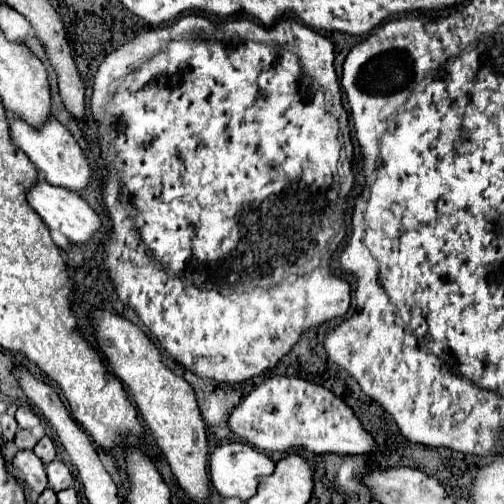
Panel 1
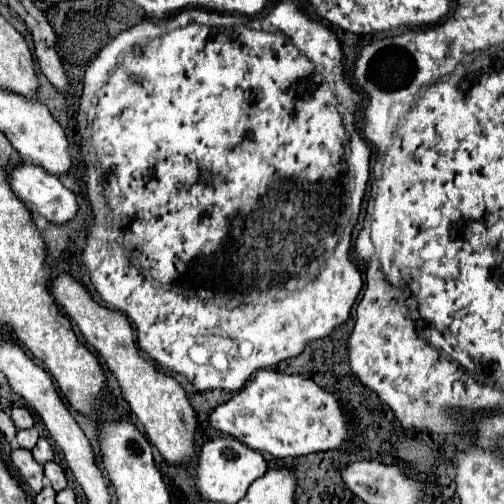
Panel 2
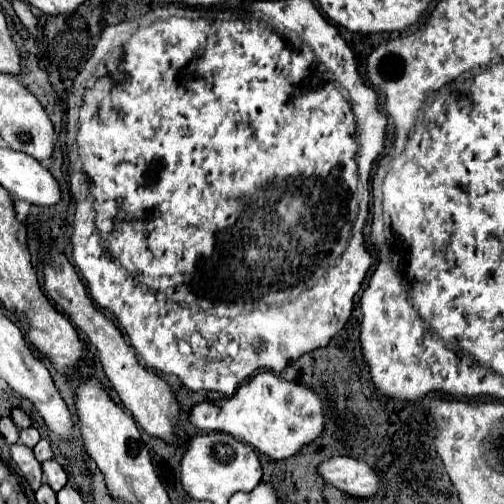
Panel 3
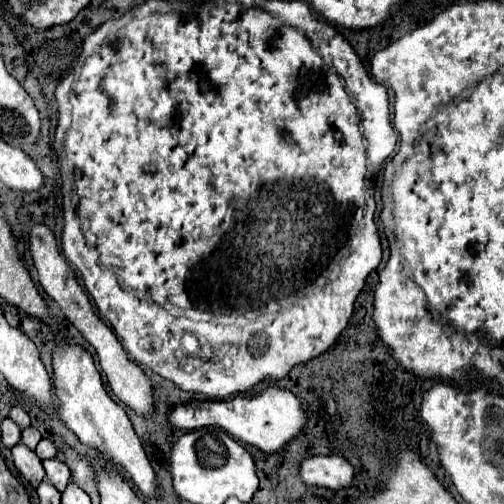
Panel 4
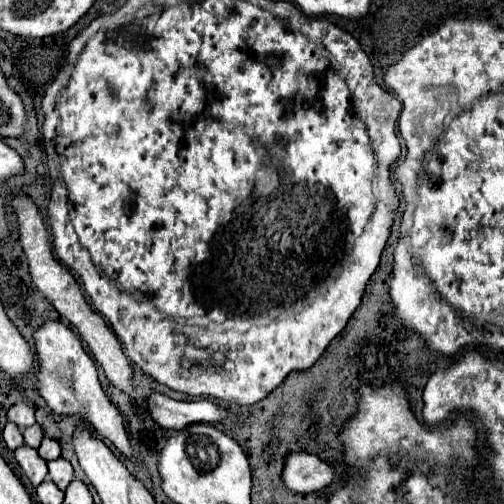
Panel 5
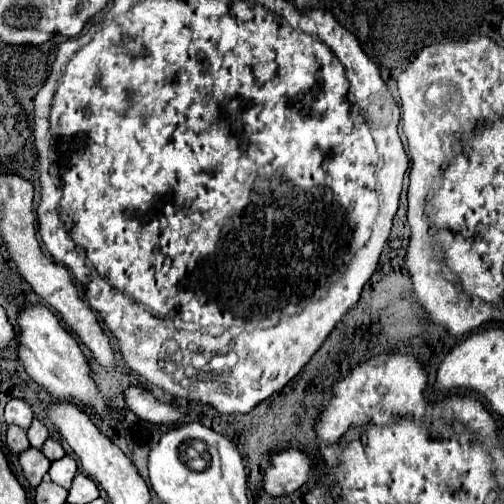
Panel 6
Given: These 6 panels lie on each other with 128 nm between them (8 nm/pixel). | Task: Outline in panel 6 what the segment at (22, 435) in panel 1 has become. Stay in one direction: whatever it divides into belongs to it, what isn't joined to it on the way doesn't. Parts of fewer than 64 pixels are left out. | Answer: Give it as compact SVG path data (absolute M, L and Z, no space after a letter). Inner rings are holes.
M32 420L32 424L30 424L30 428L28 428L28 440L30 440L30 444L34 446L34 448L42 448L42 444L44 444L44 440L48 438L48 430L46 430L46 426L40 422L40 420Z

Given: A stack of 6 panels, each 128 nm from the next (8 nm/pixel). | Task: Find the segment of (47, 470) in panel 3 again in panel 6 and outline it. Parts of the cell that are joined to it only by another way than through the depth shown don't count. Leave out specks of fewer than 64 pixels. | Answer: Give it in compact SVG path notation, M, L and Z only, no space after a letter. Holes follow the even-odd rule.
M64 456L64 458L56 460L56 462L52 462L48 474L50 474L52 482L56 482L58 486L68 490L70 484L72 484L72 478L76 474L76 460L70 458L70 456Z

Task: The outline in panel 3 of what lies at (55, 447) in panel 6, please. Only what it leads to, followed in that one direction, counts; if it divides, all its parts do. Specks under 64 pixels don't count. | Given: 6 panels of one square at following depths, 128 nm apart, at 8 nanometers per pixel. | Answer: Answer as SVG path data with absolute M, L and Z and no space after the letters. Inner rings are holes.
M40 440L40 442L34 446L34 456L36 456L38 462L52 460L52 448L50 448L48 440Z

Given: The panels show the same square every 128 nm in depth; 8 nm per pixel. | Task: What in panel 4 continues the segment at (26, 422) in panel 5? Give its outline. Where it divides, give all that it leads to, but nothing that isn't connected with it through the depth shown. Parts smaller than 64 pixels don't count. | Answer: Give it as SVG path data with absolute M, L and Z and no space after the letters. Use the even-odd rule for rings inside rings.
M16 406L16 408L10 410L10 418L12 418L20 428L28 428L28 426L30 426L30 416L28 416L20 406Z

